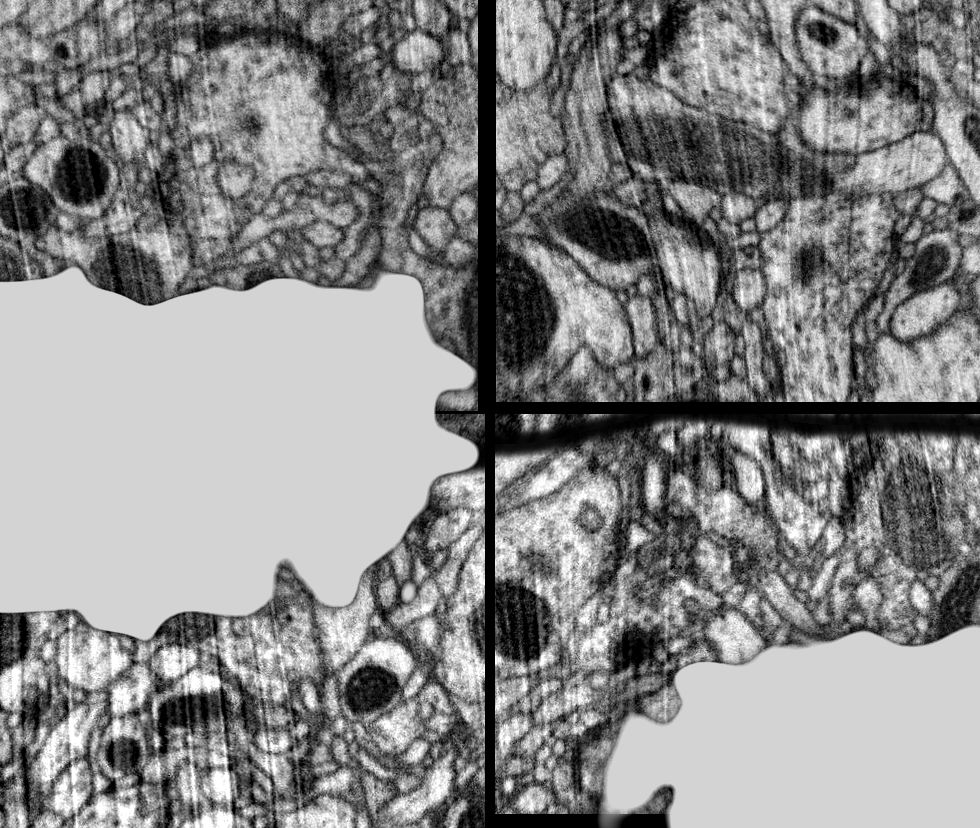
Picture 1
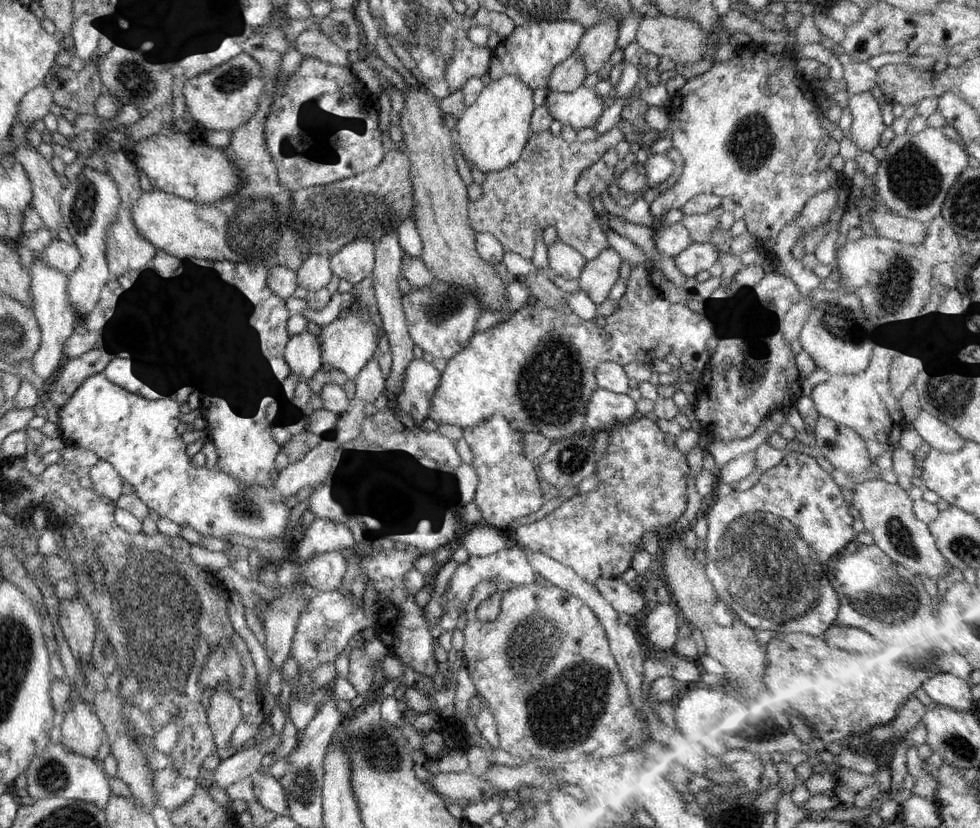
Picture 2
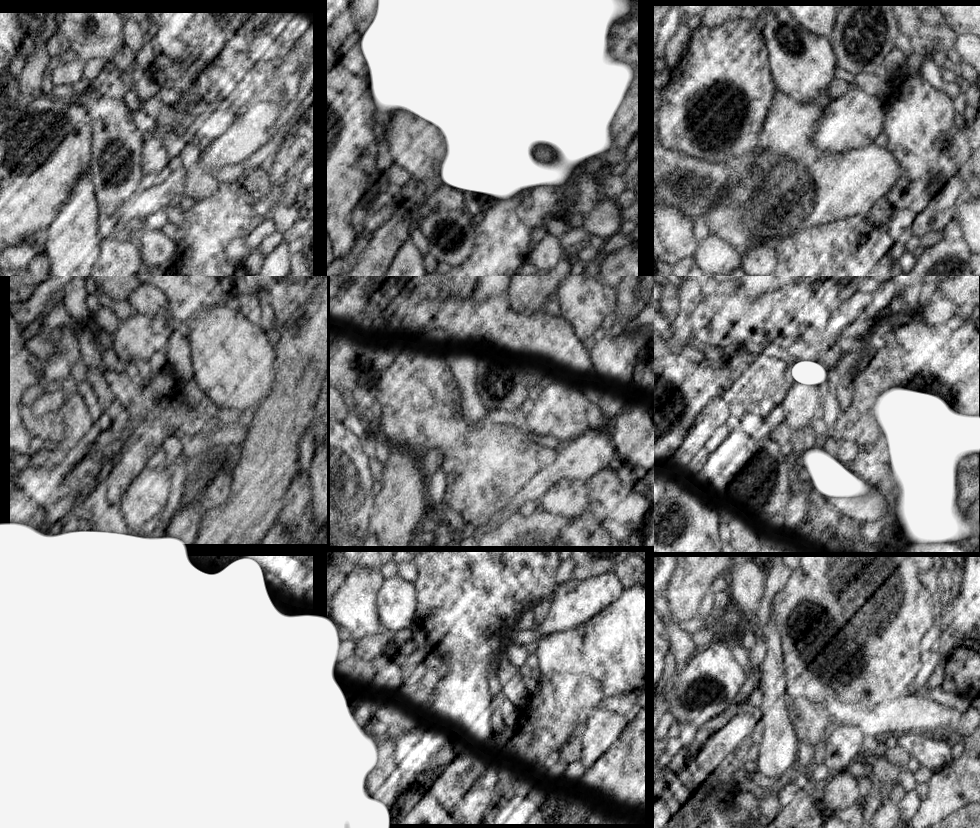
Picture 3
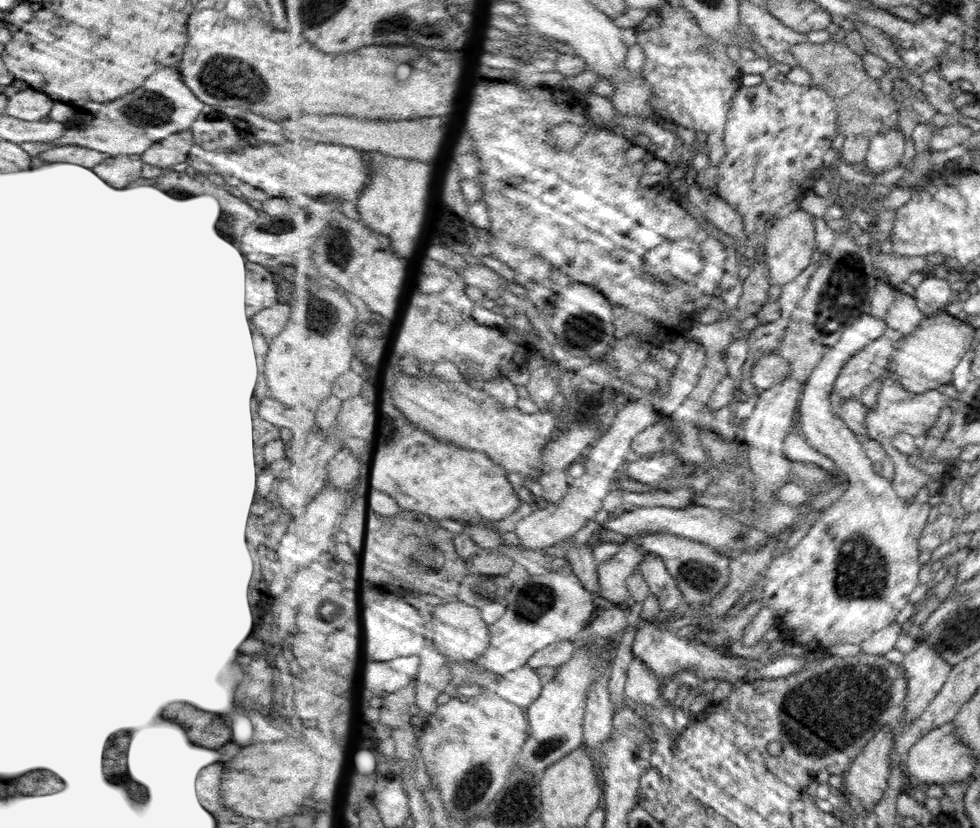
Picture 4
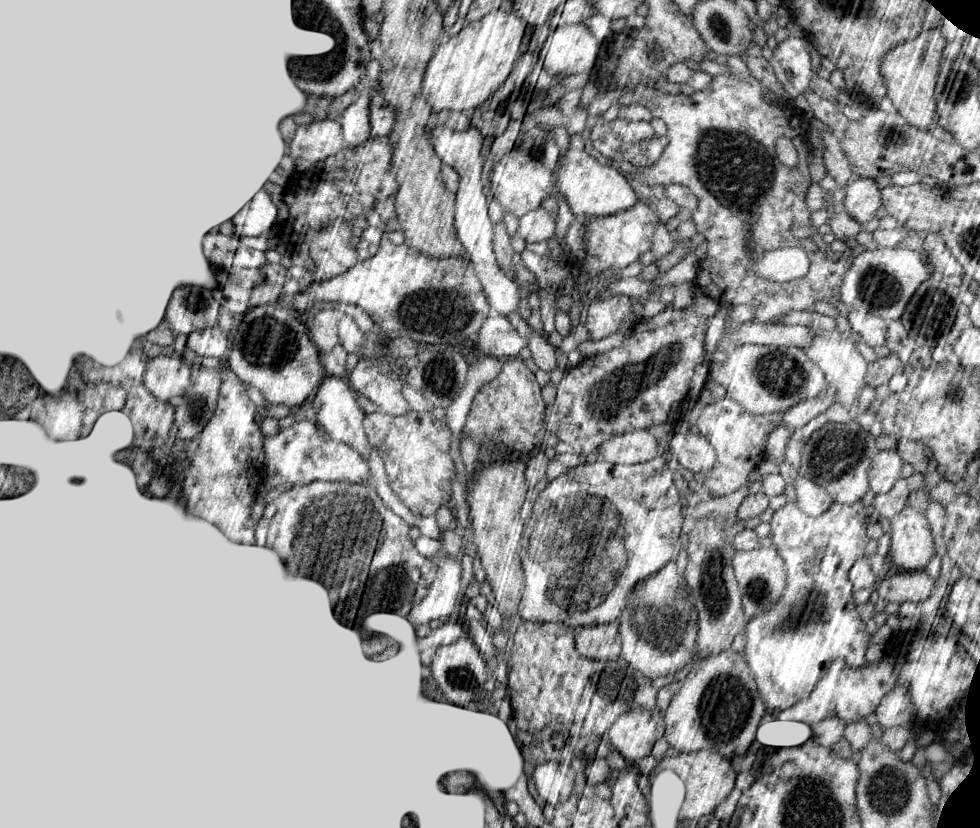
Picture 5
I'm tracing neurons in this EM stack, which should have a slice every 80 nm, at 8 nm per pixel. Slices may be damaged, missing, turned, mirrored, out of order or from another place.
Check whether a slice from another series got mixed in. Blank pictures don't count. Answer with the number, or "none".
4

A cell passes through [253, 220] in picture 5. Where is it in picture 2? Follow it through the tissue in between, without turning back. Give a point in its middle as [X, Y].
[347, 344]

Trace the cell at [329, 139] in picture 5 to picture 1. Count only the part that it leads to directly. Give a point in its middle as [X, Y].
[693, 200]

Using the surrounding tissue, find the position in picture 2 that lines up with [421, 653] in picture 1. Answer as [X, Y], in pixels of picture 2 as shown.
[664, 708]

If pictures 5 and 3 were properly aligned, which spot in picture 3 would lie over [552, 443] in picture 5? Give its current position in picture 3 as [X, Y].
[370, 407]

